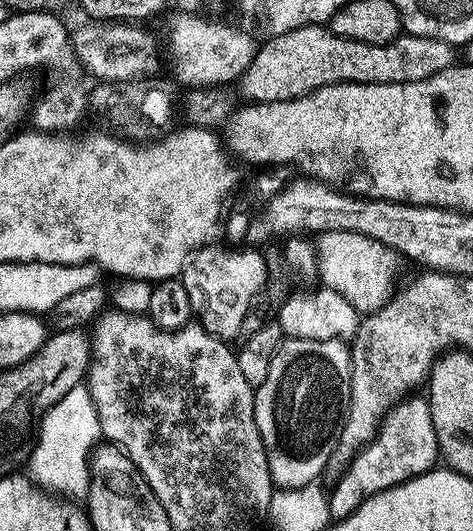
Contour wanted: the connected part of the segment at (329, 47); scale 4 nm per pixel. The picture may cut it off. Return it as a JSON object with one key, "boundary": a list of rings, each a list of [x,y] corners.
{"boundary":[[[310,25],[264,40],[257,48],[257,56],[242,73],[239,88],[241,87],[242,93],[246,95],[246,100],[255,103],[274,103],[298,99],[300,95],[309,95],[321,87],[330,87],[336,83],[414,83],[454,66],[453,51],[455,47],[452,43],[442,39],[419,37],[412,33],[402,33],[392,43],[371,45],[339,37],[325,25]]]}

